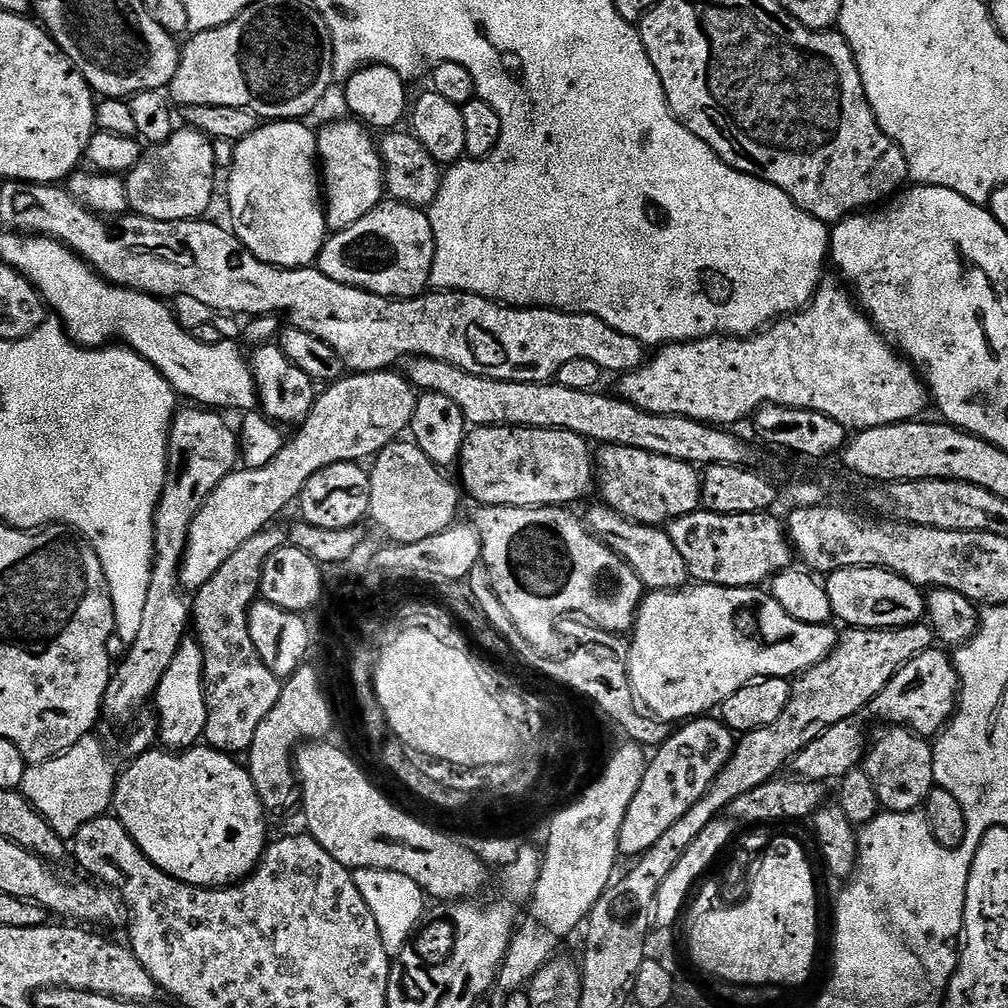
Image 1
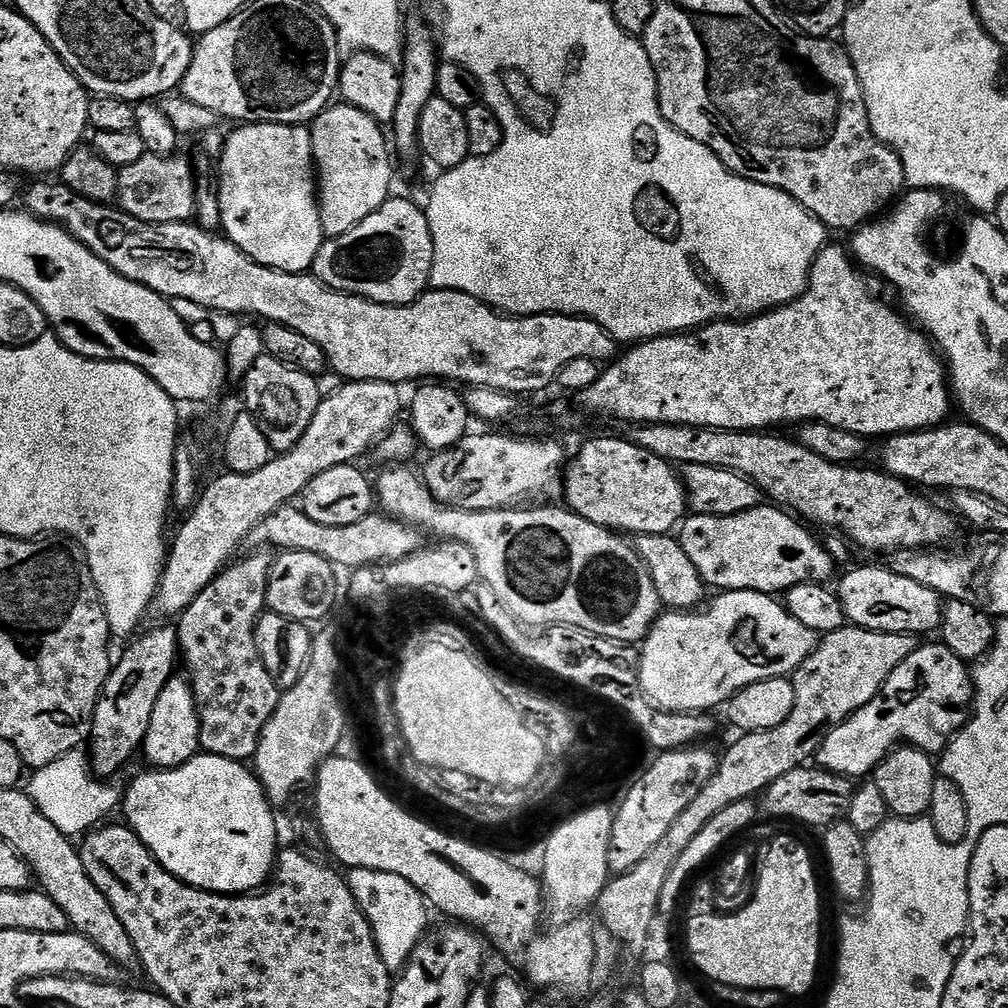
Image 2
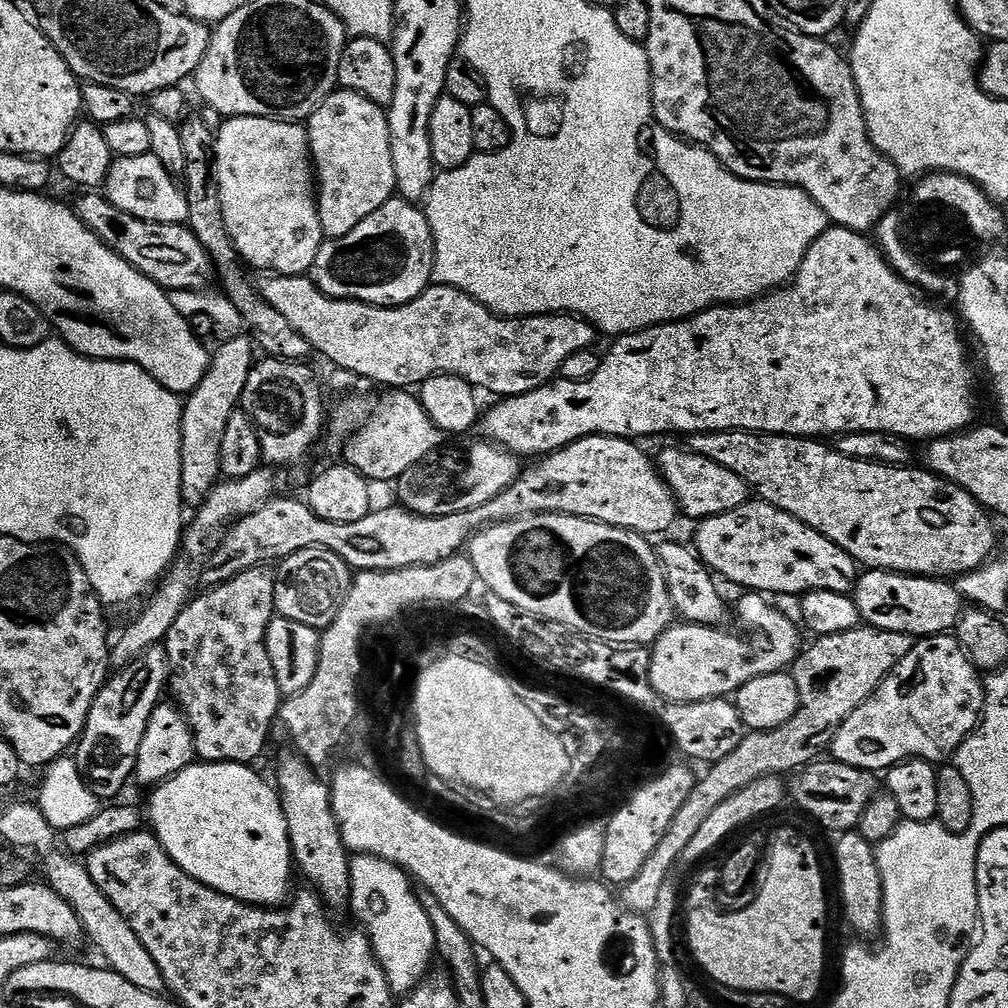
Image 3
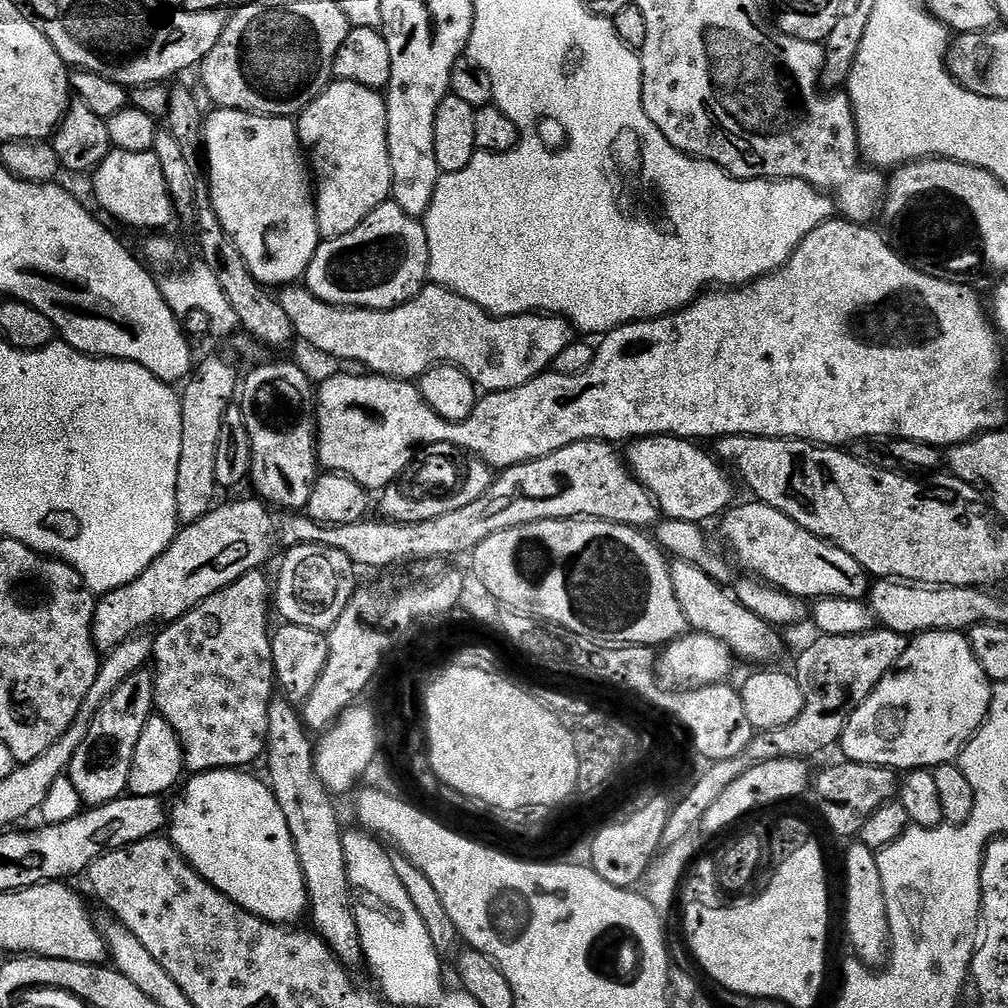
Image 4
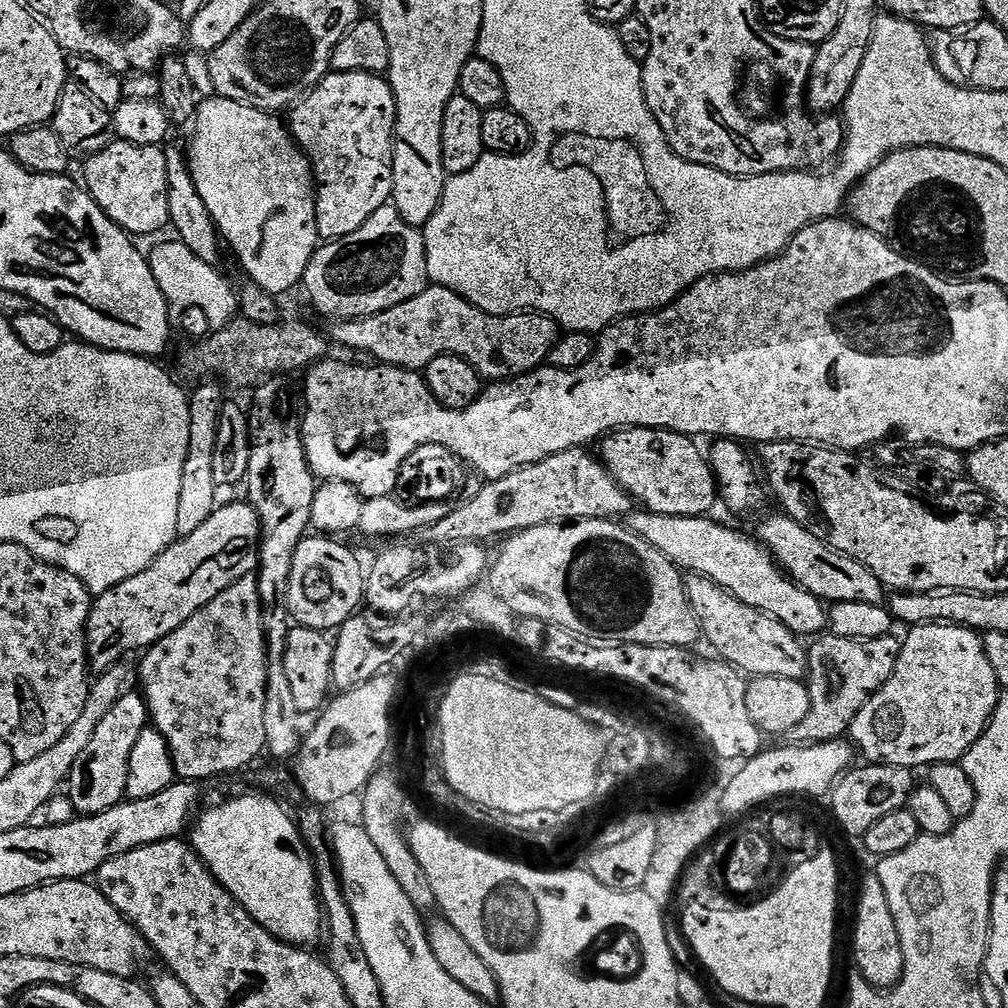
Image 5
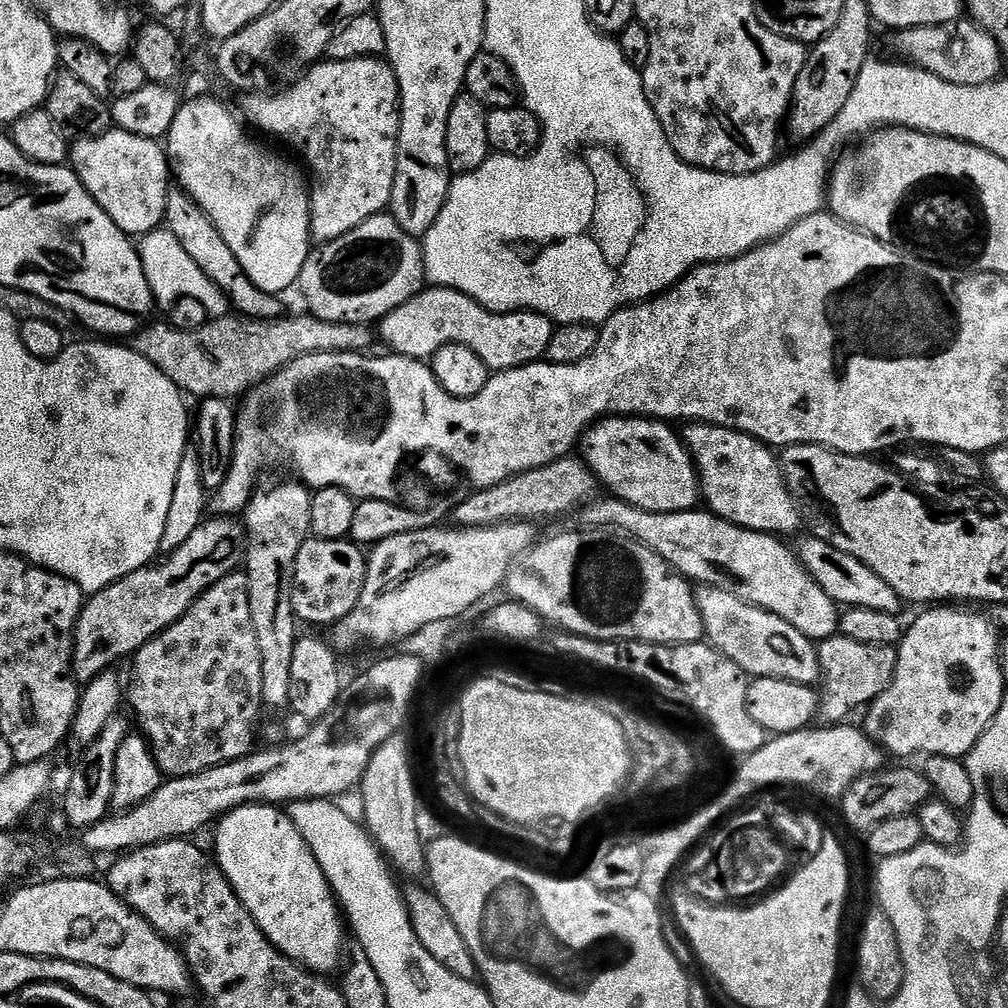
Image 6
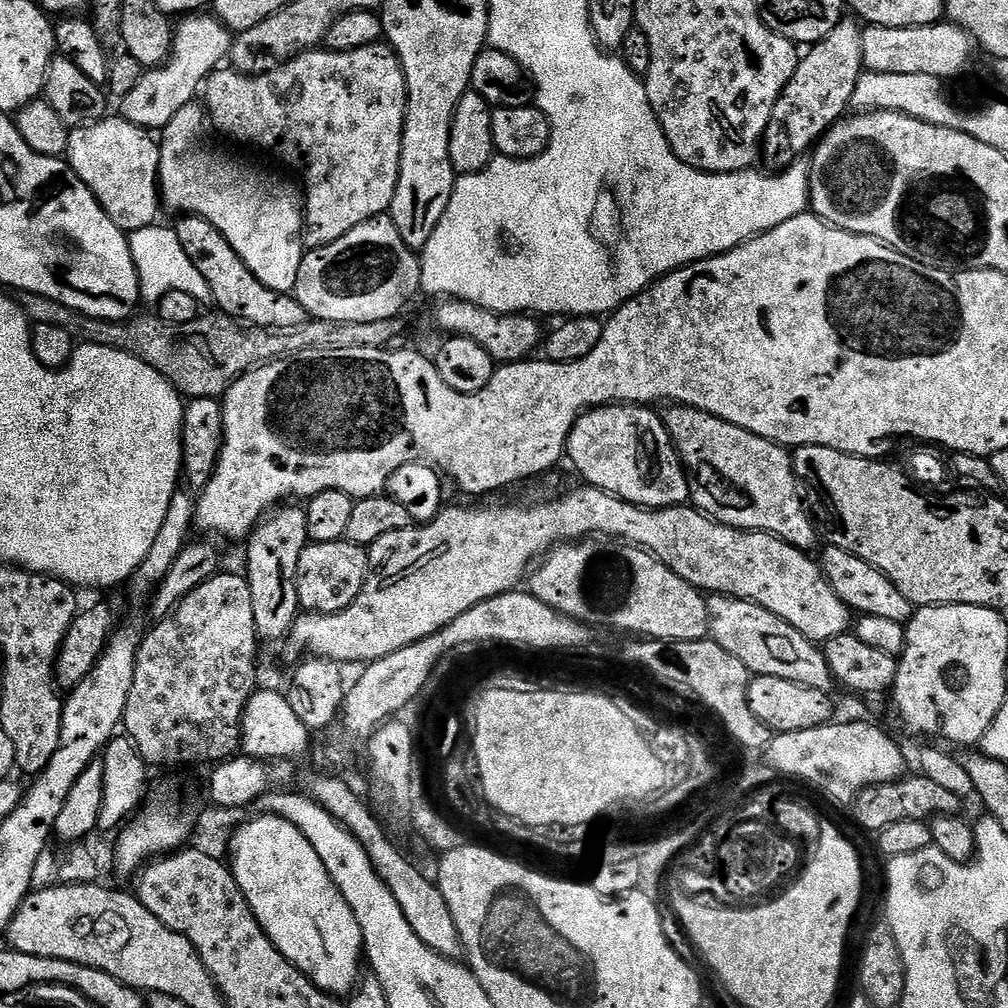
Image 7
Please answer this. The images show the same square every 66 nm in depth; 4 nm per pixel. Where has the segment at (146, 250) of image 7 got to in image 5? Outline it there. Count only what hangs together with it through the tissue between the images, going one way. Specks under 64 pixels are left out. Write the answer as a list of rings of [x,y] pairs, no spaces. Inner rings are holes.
[[[171,239],[158,245],[148,256],[150,270],[169,305],[174,306],[177,313],[190,306],[198,306],[198,310],[206,313],[213,330],[224,328],[230,321],[237,319],[238,292],[234,284],[232,288],[231,282],[219,272],[221,269],[217,265],[202,262],[194,250],[181,244],[179,239]]]

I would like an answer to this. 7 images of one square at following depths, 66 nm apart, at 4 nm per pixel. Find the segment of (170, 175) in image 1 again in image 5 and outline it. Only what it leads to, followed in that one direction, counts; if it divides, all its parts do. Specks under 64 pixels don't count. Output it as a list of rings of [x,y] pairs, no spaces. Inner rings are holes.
[[[119,138],[113,139],[100,152],[83,161],[83,187],[88,189],[94,202],[125,232],[133,237],[152,236],[169,227],[166,206],[166,154],[160,146],[134,146]]]

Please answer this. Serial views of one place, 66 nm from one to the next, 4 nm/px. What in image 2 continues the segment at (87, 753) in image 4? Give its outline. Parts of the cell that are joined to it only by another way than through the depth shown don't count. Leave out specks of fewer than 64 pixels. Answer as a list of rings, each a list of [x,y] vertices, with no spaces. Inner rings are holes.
[[[175,627],[152,628],[149,632],[143,632],[141,631],[131,641],[133,644],[125,650],[124,657],[121,660],[119,657],[113,663],[112,672],[108,675],[108,681],[104,683],[104,689],[101,690],[100,697],[96,703],[90,733],[90,745],[92,744],[92,748],[90,747],[90,763],[93,772],[100,778],[112,778],[108,776],[118,775],[127,766],[128,759],[135,752],[137,754],[141,751],[147,730],[150,727],[150,716],[153,713],[154,704],[158,702],[158,694],[162,694],[166,682],[172,679],[178,668],[180,637],[177,629]]]

